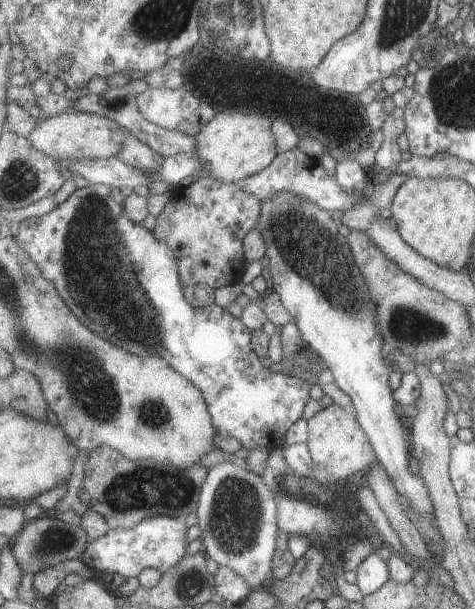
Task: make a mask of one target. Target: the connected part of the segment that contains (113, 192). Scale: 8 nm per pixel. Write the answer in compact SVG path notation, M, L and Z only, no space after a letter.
M90 184L84 188L77 189L74 195L68 198L68 201L61 203L52 211L44 214L43 216L33 217L29 219L23 219L20 222L19 232L17 233L17 239L23 244L24 249L30 253L32 259L40 265L44 275L48 279L55 283L56 287L60 289L60 295L64 295L64 301L68 303L68 307L72 307L72 311L76 315L82 315L82 323L86 327L92 327L94 331L99 332L100 335L104 335L104 339L116 343L118 347L124 347L128 353L132 355L138 355L138 357L144 357L148 359L150 355L160 355L165 357L172 364L172 369L179 371L184 377L192 380L204 393L207 399L209 410L211 411L213 422L215 423L217 432L221 436L221 439L225 437L233 437L240 441L242 447L249 451L258 449L258 447L264 447L264 449L270 449L273 451L278 448L285 448L284 439L286 437L286 431L302 419L302 413L310 401L310 391L312 391L312 384L308 380L291 376L290 374L282 374L281 372L271 371L270 368L264 367L260 356L256 353L253 346L253 329L250 329L242 318L236 318L227 308L220 307L216 304L205 307L195 308L185 295L185 287L183 280L180 279L179 259L176 259L175 251L172 251L171 247L168 247L167 243L162 243L159 239L156 239L153 231L148 231L144 225L139 223L132 223L131 219L128 219L127 211L124 211L127 203L127 197L124 197L124 193L119 188L106 185L106 184Z

